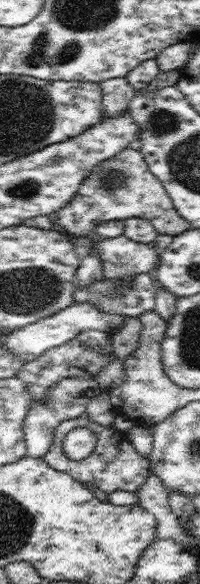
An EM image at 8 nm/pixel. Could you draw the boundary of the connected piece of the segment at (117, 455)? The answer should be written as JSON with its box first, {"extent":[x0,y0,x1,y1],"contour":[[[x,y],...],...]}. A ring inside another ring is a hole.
{"extent":[42,413,150,494],"contour":[[[83,413],[75,419],[62,421],[57,426],[49,451],[42,458],[53,469],[67,473],[81,483],[92,483],[107,494],[117,490],[136,492],[150,476],[149,462],[133,447],[132,441],[126,432],[115,429],[113,424],[101,425],[93,421],[87,413]],[[76,427],[87,427],[97,434],[95,449],[89,457],[81,459],[81,461],[69,459],[63,451],[66,433]]]}

